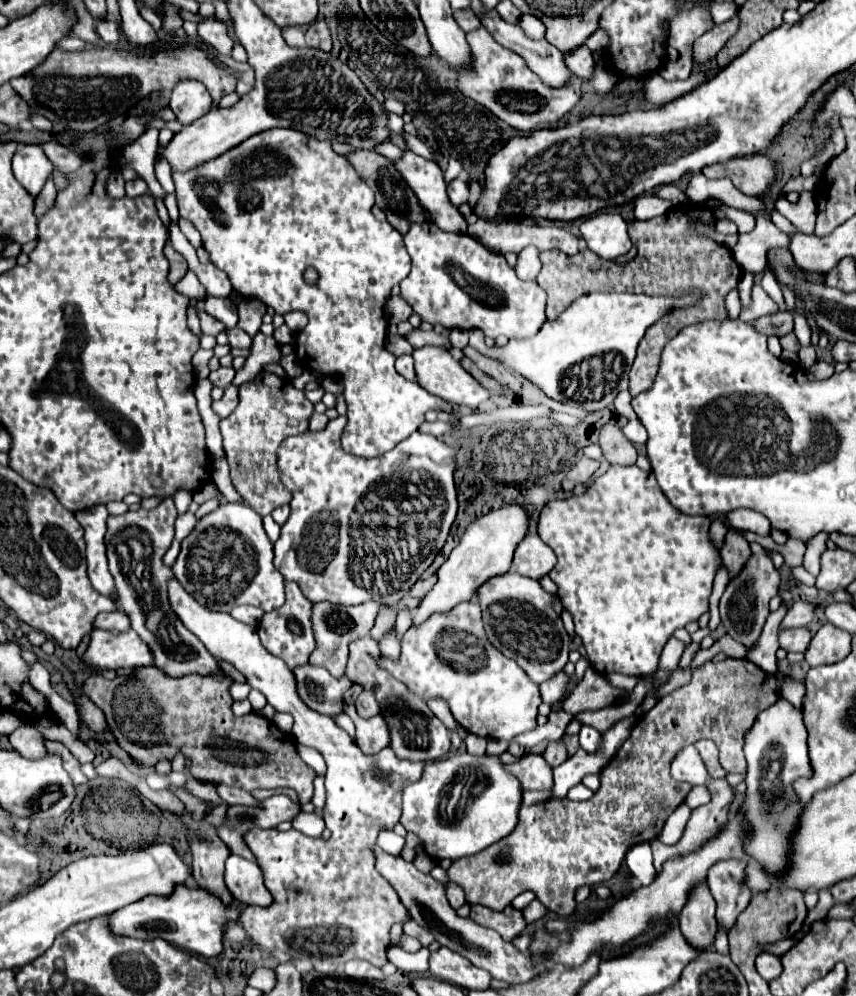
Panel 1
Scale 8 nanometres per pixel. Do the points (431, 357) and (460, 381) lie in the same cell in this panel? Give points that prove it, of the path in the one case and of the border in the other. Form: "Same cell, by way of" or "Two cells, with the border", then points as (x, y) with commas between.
Same cell, by way of (445, 373)

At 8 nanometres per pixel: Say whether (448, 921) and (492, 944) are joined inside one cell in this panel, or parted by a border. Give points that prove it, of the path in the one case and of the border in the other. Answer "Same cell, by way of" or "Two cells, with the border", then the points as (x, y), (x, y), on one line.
Same cell, by way of (472, 936)

